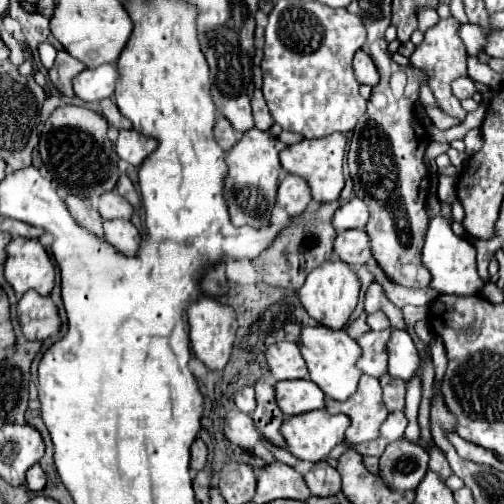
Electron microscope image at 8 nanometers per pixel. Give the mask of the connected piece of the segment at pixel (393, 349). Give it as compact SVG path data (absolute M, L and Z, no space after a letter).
M391 328L387 354L389 354L389 374L395 374L395 378L409 380L419 366L419 352L407 330Z

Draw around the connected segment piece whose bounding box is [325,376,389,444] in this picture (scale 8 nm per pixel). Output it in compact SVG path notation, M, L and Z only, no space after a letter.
M363 376L357 392L347 402L327 400L327 412L347 414L351 426L345 434L345 440L351 444L363 444L379 438L379 428L387 420L389 410L383 404L383 390L379 380L373 376Z

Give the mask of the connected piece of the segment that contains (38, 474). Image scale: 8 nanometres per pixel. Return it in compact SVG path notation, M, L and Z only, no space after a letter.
M35 464L35 466L31 466L31 468L27 470L27 486L29 486L33 492L43 490L43 486L45 486L45 472L41 470L39 464Z

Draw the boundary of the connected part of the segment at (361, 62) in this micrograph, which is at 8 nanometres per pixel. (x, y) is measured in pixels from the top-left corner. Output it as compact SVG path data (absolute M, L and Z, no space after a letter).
M359 50L355 54L355 60L353 60L353 68L355 68L355 76L361 84L369 84L369 86L375 86L379 82L379 72L371 60L371 56L363 50Z

